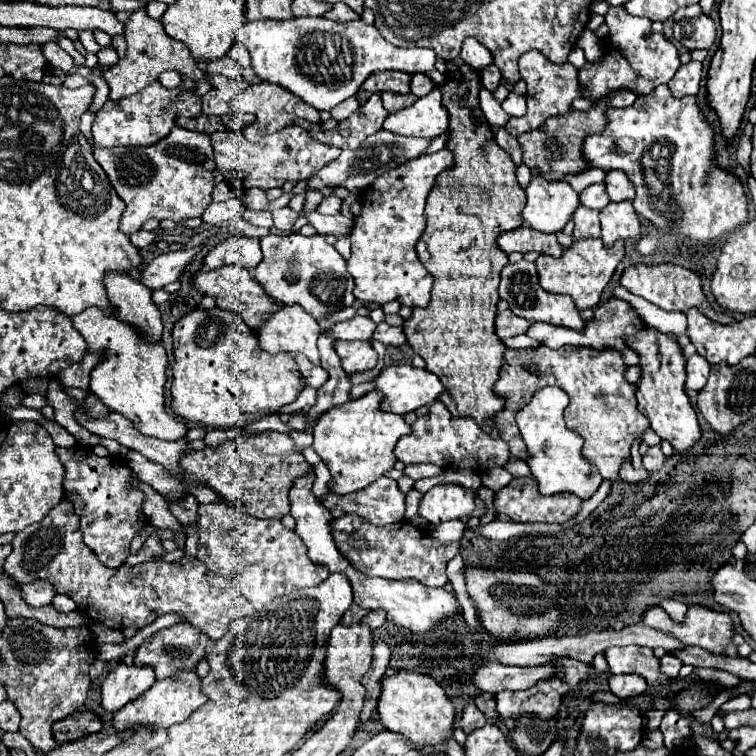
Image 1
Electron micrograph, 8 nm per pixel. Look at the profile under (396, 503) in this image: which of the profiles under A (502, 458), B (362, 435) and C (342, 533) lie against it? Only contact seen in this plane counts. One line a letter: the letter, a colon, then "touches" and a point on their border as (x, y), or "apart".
A: apart
B: touches (358, 490)
C: touches (370, 521)

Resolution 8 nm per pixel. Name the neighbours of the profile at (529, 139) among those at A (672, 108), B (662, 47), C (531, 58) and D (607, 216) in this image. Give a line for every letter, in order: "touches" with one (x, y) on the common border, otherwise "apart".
A: touches (602, 130)
B: touches (617, 90)
C: touches (543, 123)
D: apart

